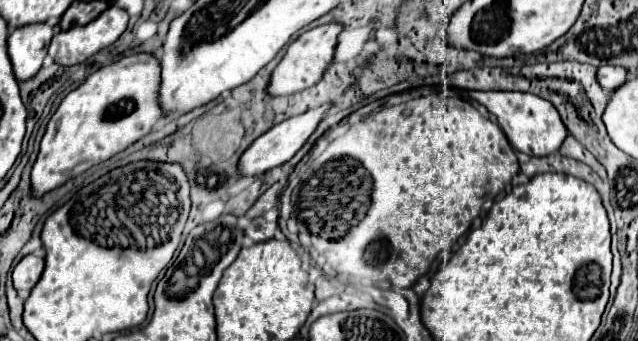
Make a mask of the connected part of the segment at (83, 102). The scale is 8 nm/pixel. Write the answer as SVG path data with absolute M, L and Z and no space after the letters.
M152 53L126 55L70 91L48 121L40 151L32 167L32 189L48 193L86 169L110 159L128 145L148 135L166 115L158 103L160 61Z

